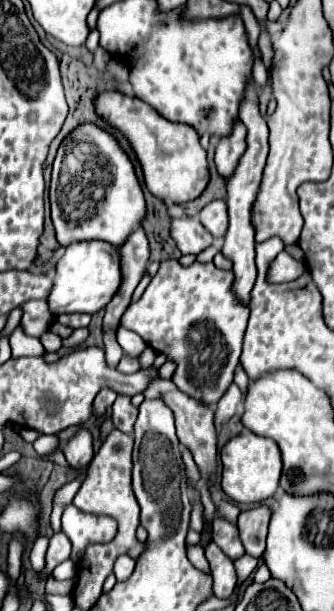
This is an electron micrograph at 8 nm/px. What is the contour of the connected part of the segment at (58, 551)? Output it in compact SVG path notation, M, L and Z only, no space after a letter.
M55 533L51 539L49 539L49 549L47 549L47 567L41 571L43 575L49 575L53 571L55 565L59 565L61 561L69 559L69 553L71 553L71 543L69 539L63 535L63 533Z

